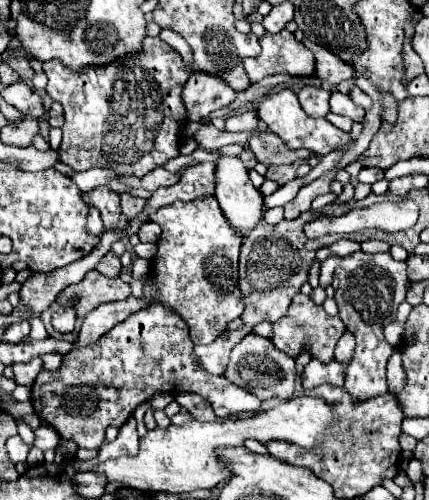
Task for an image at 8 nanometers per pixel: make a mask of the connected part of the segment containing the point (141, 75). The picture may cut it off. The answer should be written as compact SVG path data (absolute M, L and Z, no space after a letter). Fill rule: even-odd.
M146 36L140 54L118 58L112 66L86 66L76 74L60 60L48 60L42 70L48 76L48 96L64 108L60 160L76 172L100 166L142 178L180 156L180 130L186 124L180 94L192 70L170 44Z

